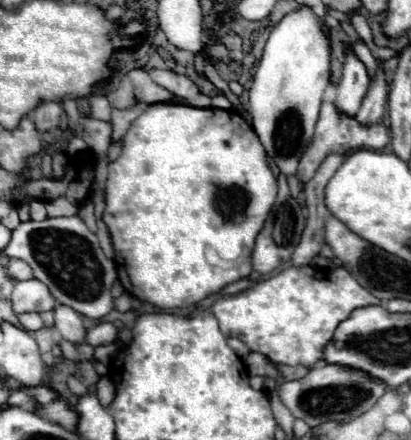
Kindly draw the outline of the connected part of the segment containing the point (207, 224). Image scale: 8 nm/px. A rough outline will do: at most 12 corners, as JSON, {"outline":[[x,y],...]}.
{"outline":[[152,103],[108,165],[124,289],[250,275],[276,201],[236,111]]}

